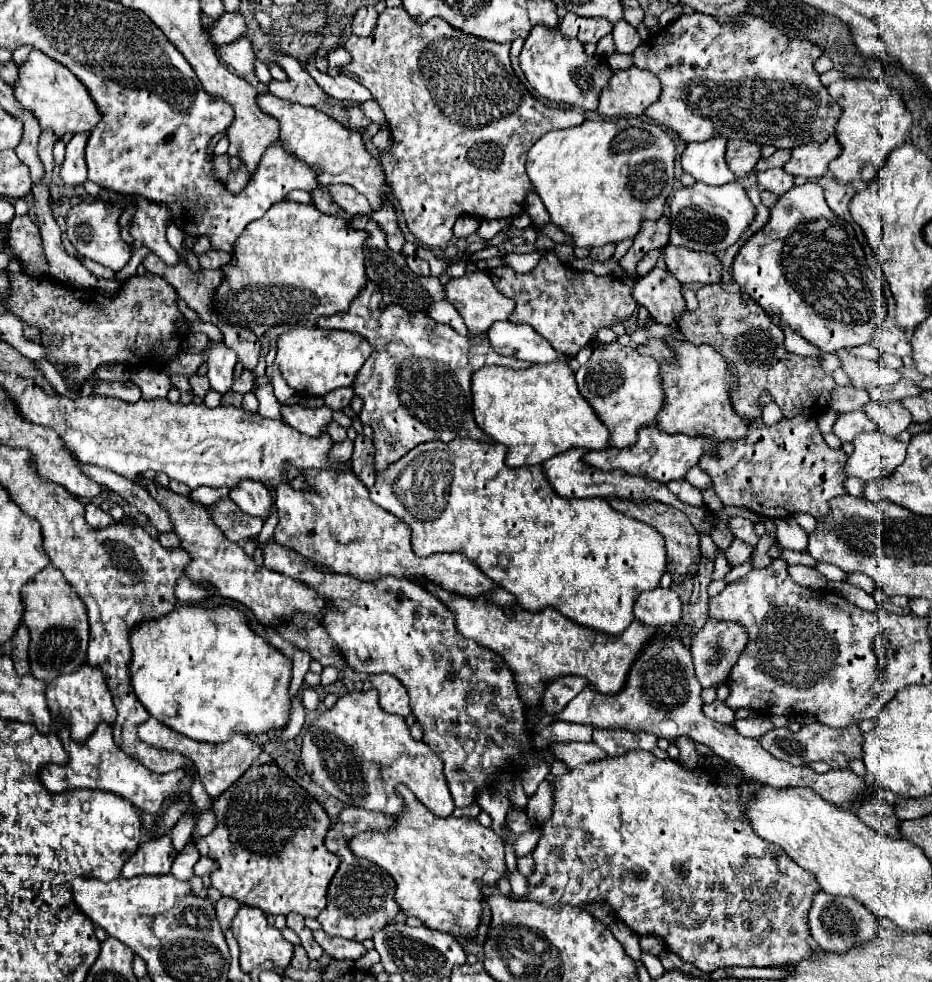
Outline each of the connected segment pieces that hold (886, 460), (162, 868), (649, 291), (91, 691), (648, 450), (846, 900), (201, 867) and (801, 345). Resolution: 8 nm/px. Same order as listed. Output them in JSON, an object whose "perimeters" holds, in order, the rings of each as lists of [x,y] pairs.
{"perimeters":[[[[883,431],[861,433],[853,439],[855,451],[847,459],[847,475],[859,477],[865,483],[887,477],[905,459],[907,445]]],[[[167,835],[159,839],[149,839],[139,845],[135,855],[125,863],[123,877],[135,875],[165,875],[171,871],[175,861],[175,849]]],[[[651,269],[647,275],[635,279],[633,299],[643,305],[657,321],[675,327],[677,317],[685,311],[681,297],[681,283],[667,269]]],[[[87,661],[83,663],[83,667],[79,667],[79,671],[73,671],[69,675],[59,675],[59,679],[53,679],[47,685],[45,695],[47,695],[51,715],[63,713],[71,729],[71,737],[75,741],[85,741],[101,721],[113,725],[117,717],[117,711],[113,707],[113,697],[103,679],[103,671],[99,671],[99,667],[91,667]]],[[[641,427],[639,435],[637,435],[637,443],[633,447],[627,449],[619,449],[617,455],[613,455],[607,465],[605,465],[605,457],[603,457],[603,465],[601,463],[593,463],[591,467],[601,469],[601,471],[625,471],[627,475],[637,475],[637,477],[647,477],[659,483],[669,483],[675,479],[683,479],[685,473],[697,465],[699,457],[707,451],[713,451],[713,441],[707,441],[703,437],[689,437],[683,433],[677,435],[667,435],[663,431],[659,431],[657,427]]],[[[819,891],[813,895],[813,903],[809,909],[809,931],[821,949],[841,953],[851,949],[853,945],[873,939],[879,931],[879,921],[859,901],[851,897],[837,897],[837,895],[827,895]]],[[[201,857],[201,859],[195,863],[195,875],[197,875],[197,877],[209,875],[211,871],[215,871],[215,867],[217,867],[215,861],[211,861],[211,859],[207,859],[207,857]]],[[[783,327],[785,331],[785,347],[791,351],[791,353],[799,353],[803,357],[819,357],[819,349],[815,349],[815,345],[807,343],[807,339],[803,339],[801,335],[793,333],[789,327]]]]}

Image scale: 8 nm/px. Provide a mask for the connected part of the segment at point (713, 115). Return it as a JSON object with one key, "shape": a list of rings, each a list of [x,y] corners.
{"shape":[[[693,11],[671,21],[649,41],[641,43],[633,51],[633,65],[651,71],[661,81],[661,95],[647,107],[645,117],[673,129],[681,141],[691,143],[723,135],[727,139],[747,139],[757,145],[771,143],[777,149],[793,149],[795,145],[809,141],[823,143],[833,135],[841,115],[841,107],[833,101],[813,69],[813,63],[821,53],[823,51],[817,45],[791,39],[767,21],[749,13],[739,15],[735,21],[719,23],[717,19],[711,19],[711,15]]]}

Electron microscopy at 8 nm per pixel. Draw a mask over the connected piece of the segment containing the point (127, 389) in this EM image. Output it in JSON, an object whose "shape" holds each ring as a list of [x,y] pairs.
{"shape":[[[99,381],[95,391],[99,395],[109,395],[109,397],[119,397],[125,403],[137,403],[137,399],[141,399],[141,389],[133,383],[133,381],[121,381],[121,383],[105,383]]]}

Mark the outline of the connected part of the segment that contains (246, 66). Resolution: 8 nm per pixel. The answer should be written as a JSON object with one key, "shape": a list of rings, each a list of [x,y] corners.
{"shape":[[[247,37],[237,39],[235,43],[225,43],[225,45],[215,45],[215,51],[219,53],[219,59],[235,69],[237,73],[253,73],[253,63],[255,63],[255,53],[253,45]]]}

